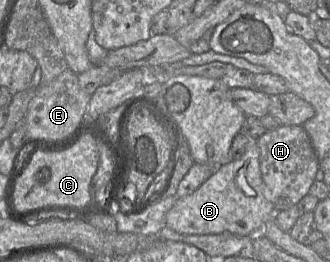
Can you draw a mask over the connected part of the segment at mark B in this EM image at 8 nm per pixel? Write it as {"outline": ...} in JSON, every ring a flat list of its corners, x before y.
{"outline":[[252,140,238,160,216,169,196,191,179,198,167,212,165,226,186,235,232,233,237,236,255,236,261,233,268,219,275,218,276,209,268,199,268,190,262,180,259,165,259,147]]}

